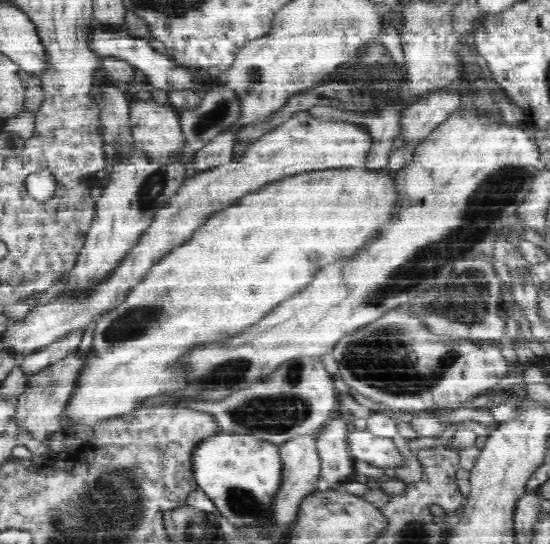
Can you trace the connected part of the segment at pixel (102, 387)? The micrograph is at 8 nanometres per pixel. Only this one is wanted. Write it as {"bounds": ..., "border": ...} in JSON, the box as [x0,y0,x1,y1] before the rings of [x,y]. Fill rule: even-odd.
{"bounds":[63,168,395,435],"border":[[[359,168],[301,173],[264,185],[257,191],[243,196],[227,209],[215,212],[199,229],[192,233],[192,236],[187,241],[175,246],[169,253],[165,253],[163,257],[160,257],[159,261],[155,261],[149,267],[147,273],[128,290],[120,305],[108,310],[97,319],[89,353],[83,359],[83,363],[79,367],[79,373],[75,375],[75,385],[72,386],[71,395],[67,397],[67,403],[63,407],[63,429],[71,435],[75,435],[76,429],[79,429],[79,427],[83,427],[83,429],[87,427],[87,429],[98,431],[99,428],[103,428],[107,421],[115,421],[115,419],[143,407],[143,401],[149,399],[149,397],[185,389],[189,385],[189,375],[193,372],[187,371],[187,369],[193,367],[193,365],[190,365],[190,357],[195,351],[198,351],[201,347],[206,347],[207,344],[227,343],[229,340],[234,339],[235,336],[245,332],[247,328],[255,325],[262,317],[265,317],[277,305],[280,305],[282,301],[289,299],[298,290],[309,285],[320,269],[333,261],[337,261],[339,257],[347,257],[348,254],[355,253],[355,249],[359,245],[363,245],[363,241],[367,241],[367,237],[371,237],[371,233],[380,225],[380,222],[384,221],[384,218],[391,213],[391,203],[395,201],[391,189],[392,177],[393,173],[370,173]]]}

